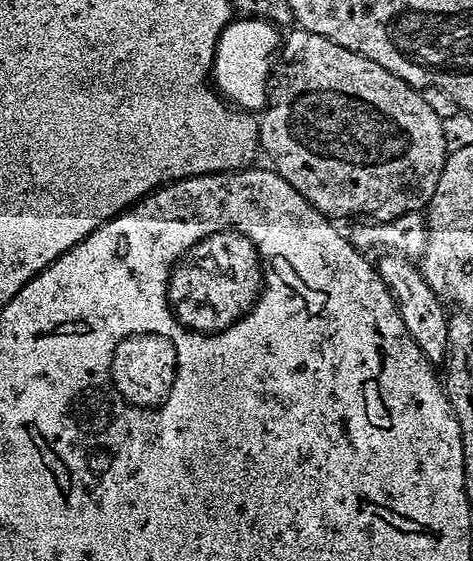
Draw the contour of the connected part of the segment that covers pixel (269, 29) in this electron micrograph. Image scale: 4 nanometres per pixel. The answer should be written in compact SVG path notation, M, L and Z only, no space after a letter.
M245 16L233 19L222 30L211 53L211 81L236 105L246 112L258 112L266 105L266 92L272 73L273 54L279 51L282 34L277 25L262 18Z

